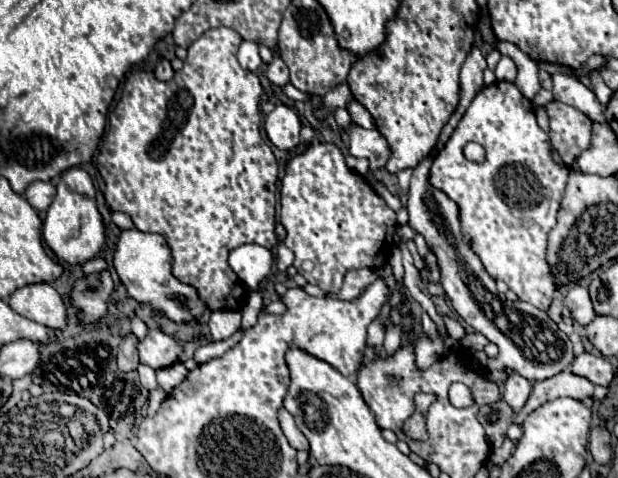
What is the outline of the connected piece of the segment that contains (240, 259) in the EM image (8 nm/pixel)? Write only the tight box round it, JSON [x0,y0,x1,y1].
[229,245,273,291]

